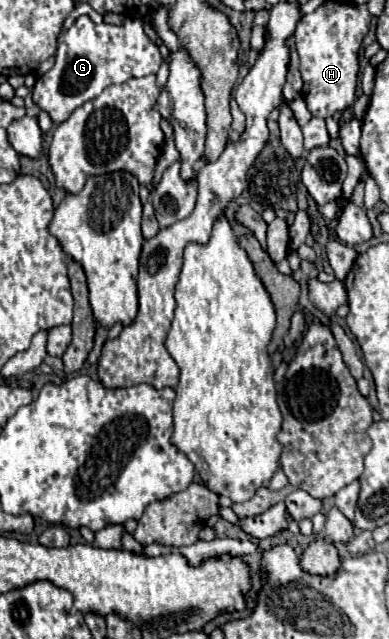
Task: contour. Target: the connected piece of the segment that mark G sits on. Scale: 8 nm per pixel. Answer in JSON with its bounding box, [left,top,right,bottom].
[33,17,163,123]

